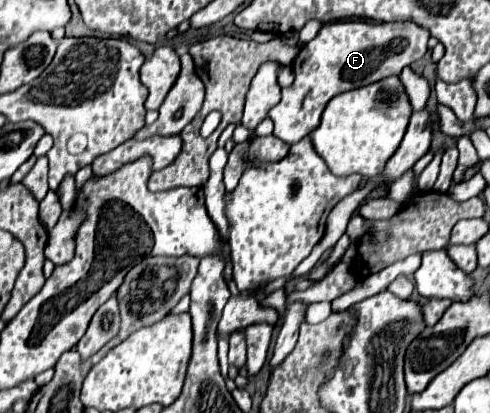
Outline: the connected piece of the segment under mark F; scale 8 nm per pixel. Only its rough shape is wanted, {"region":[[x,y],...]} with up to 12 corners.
{"region":[[335,21],[301,47],[269,111],[289,145],[335,95],[399,75],[429,31]]}

